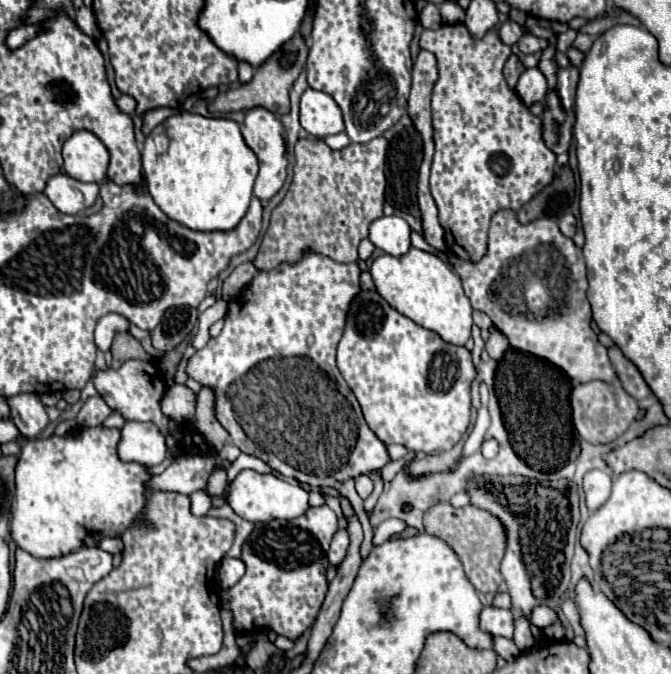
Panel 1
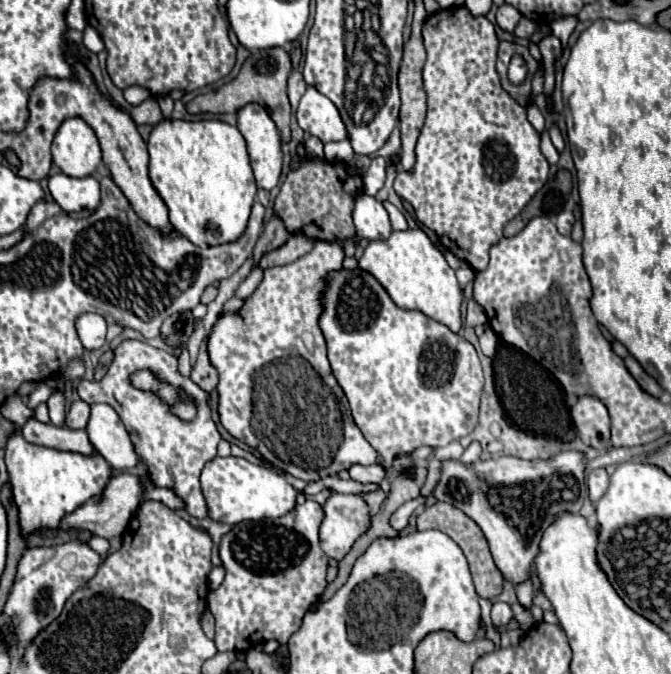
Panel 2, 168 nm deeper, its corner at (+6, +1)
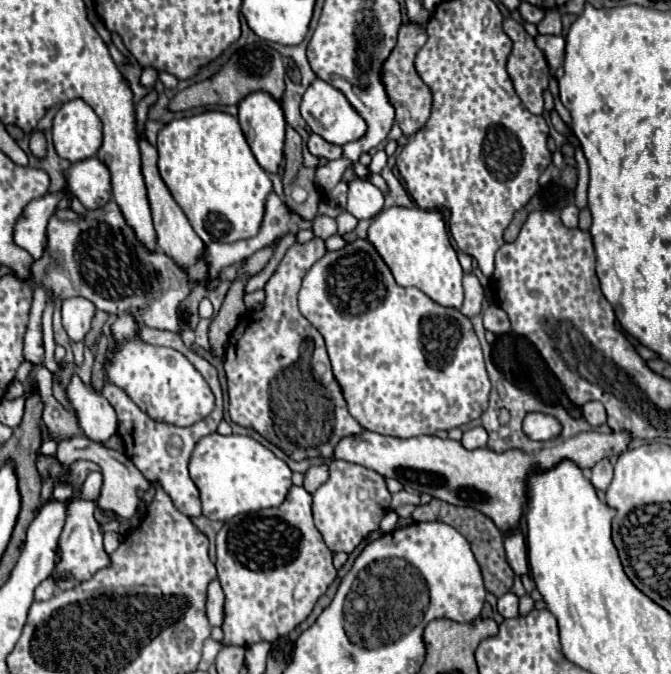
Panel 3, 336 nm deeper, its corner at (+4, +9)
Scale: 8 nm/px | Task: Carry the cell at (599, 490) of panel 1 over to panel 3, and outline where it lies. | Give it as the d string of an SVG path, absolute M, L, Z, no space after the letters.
M608 459L598 461L592 469L590 469L590 481L598 491L606 491L610 481L612 481L612 463Z

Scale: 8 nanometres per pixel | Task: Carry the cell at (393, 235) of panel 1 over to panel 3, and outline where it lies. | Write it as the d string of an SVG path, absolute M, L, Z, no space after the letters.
M352 179L348 183L348 205L346 211L352 213L356 219L372 219L384 207L384 195L376 185L364 179Z

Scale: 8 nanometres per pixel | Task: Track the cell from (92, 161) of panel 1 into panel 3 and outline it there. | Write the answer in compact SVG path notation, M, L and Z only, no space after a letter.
M84 99L66 101L52 121L54 149L70 163L94 157L102 145L102 123Z

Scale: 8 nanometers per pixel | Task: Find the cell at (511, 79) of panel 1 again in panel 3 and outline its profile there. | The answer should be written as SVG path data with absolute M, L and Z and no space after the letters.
M508 17L508 19L504 19L504 31L506 31L506 35L512 39L512 53L510 53L510 57L508 57L508 73L510 73L510 77L512 77L512 83L514 83L514 89L516 89L516 93L518 93L518 97L522 99L522 103L524 103L524 107L530 111L530 113L534 113L534 115L542 115L542 111L544 111L544 91L548 89L548 75L550 75L550 67L548 67L548 63L546 63L546 57L544 57L544 53L536 47L536 43L534 43L534 37L530 37L526 31L524 31L524 27L522 27L522 23L518 23L516 19L512 19L512 17Z

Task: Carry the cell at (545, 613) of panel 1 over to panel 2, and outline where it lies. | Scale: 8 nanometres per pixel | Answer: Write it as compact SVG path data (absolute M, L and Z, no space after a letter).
M522 583L522 585L518 585L516 595L518 595L518 601L520 601L520 605L522 605L524 609L530 609L530 607L532 607L532 597L534 597L532 583Z

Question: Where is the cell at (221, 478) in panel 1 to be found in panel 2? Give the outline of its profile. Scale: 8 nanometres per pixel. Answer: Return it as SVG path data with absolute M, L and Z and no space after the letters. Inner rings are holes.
M124 341L120 347L116 347L108 373L96 383L82 381L82 385L78 385L78 395L88 403L108 403L126 425L140 461L148 465L148 477L154 481L154 485L172 487L186 501L186 511L190 515L198 519L208 517L206 497L202 497L200 487L200 473L206 461L212 461L216 457L216 447L222 437L210 415L208 393L178 373L178 361L174 355L162 349L154 349L142 341ZM138 369L150 369L158 381L178 389L180 399L194 399L194 405L198 409L196 417L192 421L182 421L170 411L170 405L156 391L134 387L130 377L138 373Z

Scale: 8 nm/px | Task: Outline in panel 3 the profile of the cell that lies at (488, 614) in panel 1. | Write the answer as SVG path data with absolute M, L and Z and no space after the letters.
M510 591L506 595L502 595L498 599L498 613L502 617L506 617L506 619L516 617L518 615L518 597L514 593L510 593Z

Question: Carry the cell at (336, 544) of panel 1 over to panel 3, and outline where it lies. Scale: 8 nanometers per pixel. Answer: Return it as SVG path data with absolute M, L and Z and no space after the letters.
M348 461L330 463L330 479L312 493L312 515L330 551L352 553L362 539L378 529L384 513L390 513L390 491L386 479L376 471Z

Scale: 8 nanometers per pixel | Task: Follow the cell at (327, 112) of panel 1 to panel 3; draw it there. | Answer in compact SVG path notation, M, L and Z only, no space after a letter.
M316 79L308 87L308 91L304 93L300 111L302 111L302 117L308 123L310 131L320 135L324 141L328 141L332 145L340 145L342 147L342 145L346 145L350 141L356 141L360 137L364 137L364 133L368 129L366 121L356 113L356 109L352 109L348 99L338 89L334 89L332 85L328 85L326 81L320 81L320 79Z

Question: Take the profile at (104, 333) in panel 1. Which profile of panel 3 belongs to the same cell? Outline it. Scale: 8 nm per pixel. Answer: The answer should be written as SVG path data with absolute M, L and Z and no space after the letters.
M70 297L62 301L62 327L66 329L72 341L82 341L90 331L90 323L94 317L92 301L84 297Z

